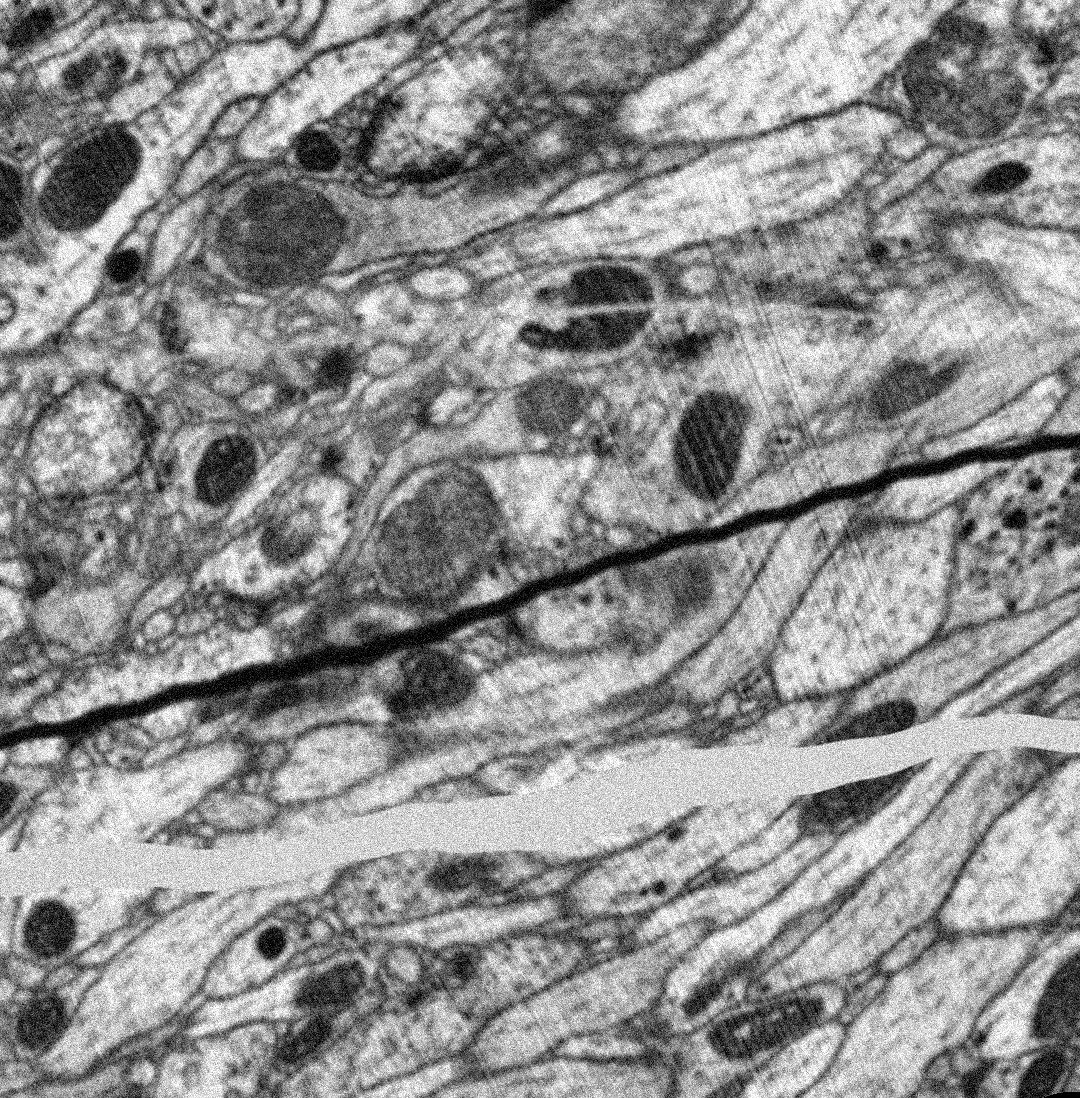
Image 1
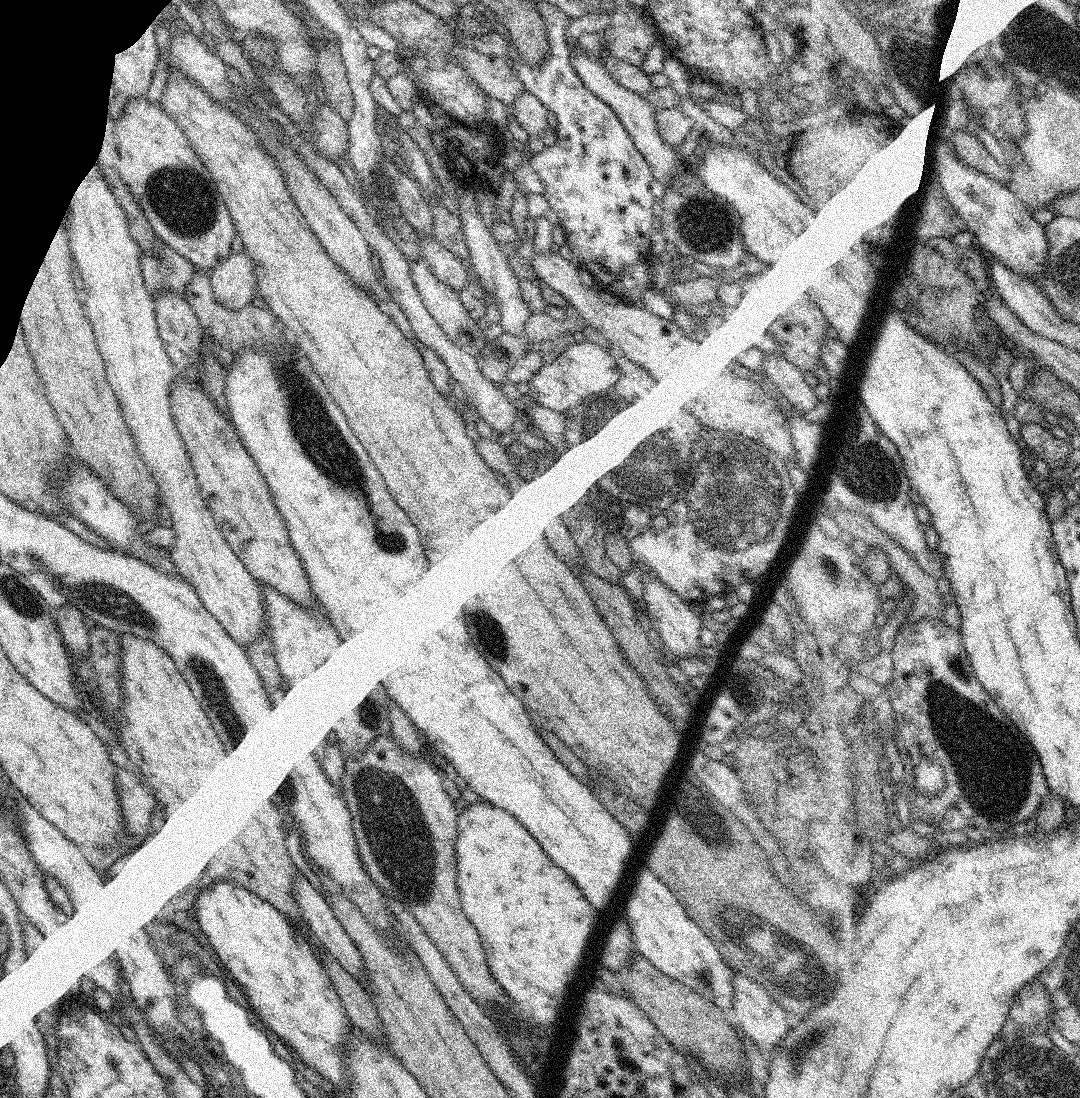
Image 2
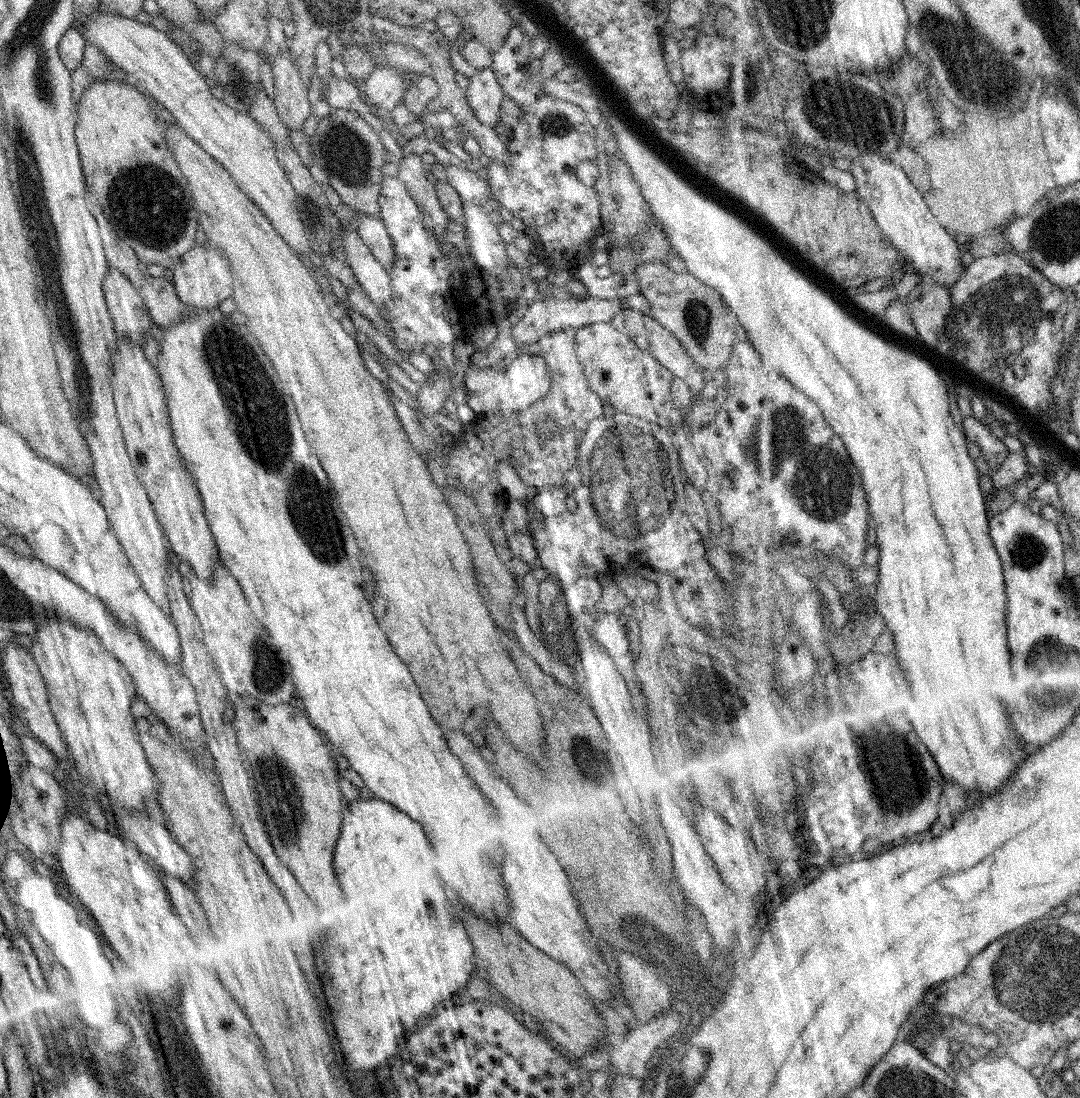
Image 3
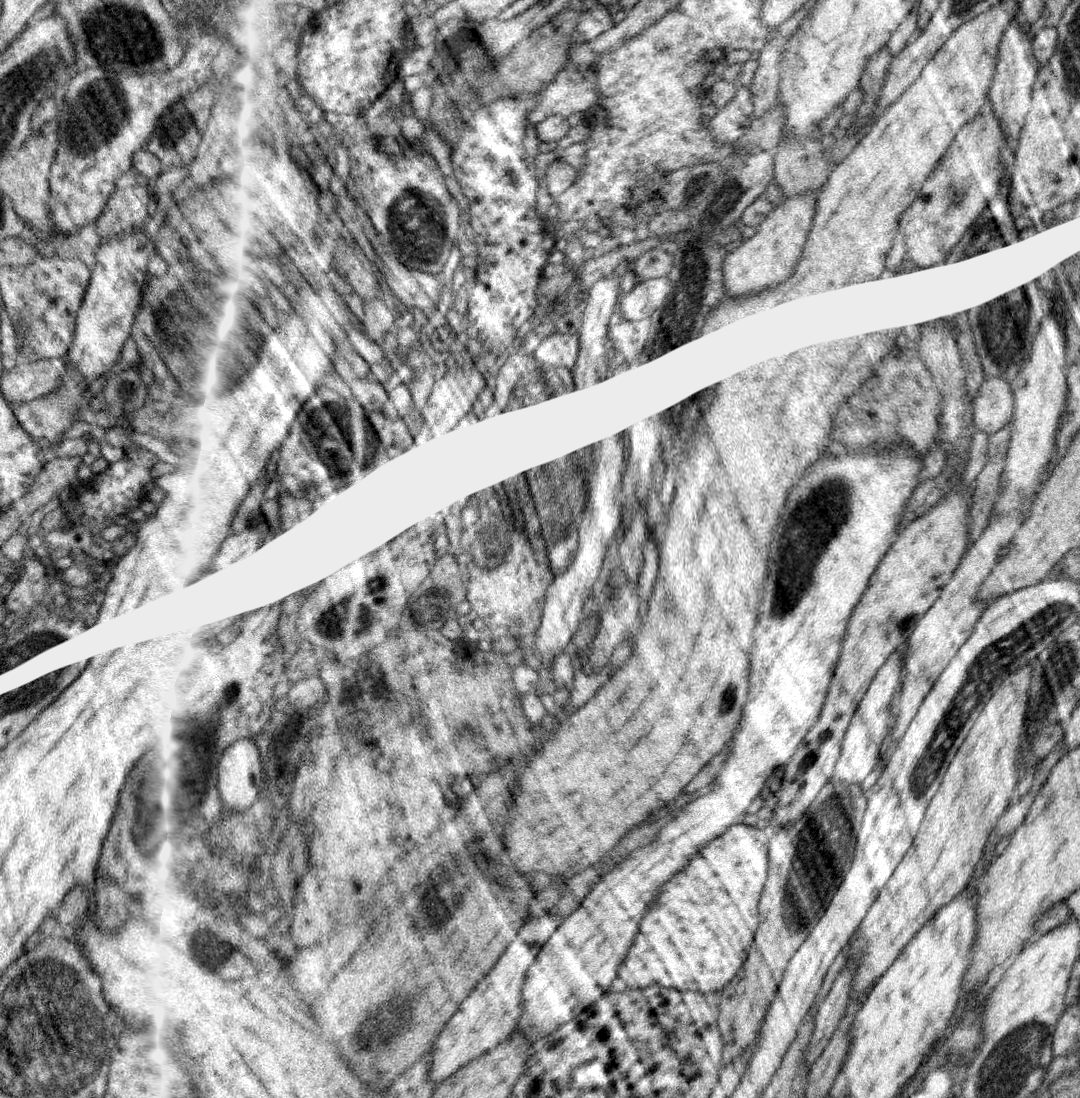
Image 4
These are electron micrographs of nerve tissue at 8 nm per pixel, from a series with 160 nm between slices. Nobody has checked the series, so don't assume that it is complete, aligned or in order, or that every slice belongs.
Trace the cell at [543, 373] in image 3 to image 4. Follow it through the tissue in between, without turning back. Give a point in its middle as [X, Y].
[558, 349]

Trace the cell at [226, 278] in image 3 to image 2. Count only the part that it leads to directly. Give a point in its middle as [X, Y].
[231, 282]

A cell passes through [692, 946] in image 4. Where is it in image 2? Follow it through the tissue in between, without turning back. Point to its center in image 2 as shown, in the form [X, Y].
[548, 951]

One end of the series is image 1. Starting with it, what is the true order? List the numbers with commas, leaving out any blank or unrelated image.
1, 4, 2, 3

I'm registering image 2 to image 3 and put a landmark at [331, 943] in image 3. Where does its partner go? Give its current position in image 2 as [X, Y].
[473, 957]

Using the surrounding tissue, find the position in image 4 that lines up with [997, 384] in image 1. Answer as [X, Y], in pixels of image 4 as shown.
[413, 1039]

